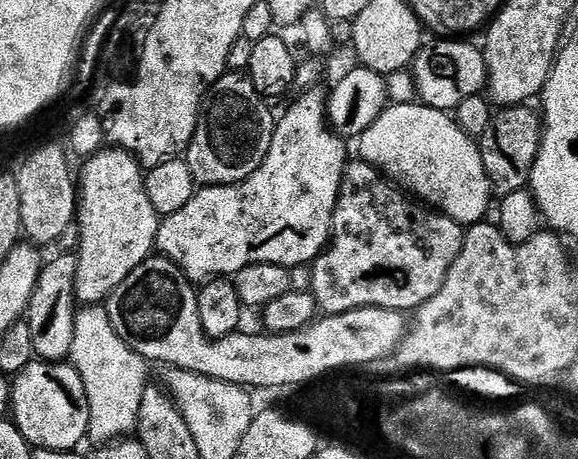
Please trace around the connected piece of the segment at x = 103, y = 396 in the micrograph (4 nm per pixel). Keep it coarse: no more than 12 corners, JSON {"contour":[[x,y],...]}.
{"contour":[[104,304],[78,308],[68,360],[88,440],[136,430],[151,365]]}

